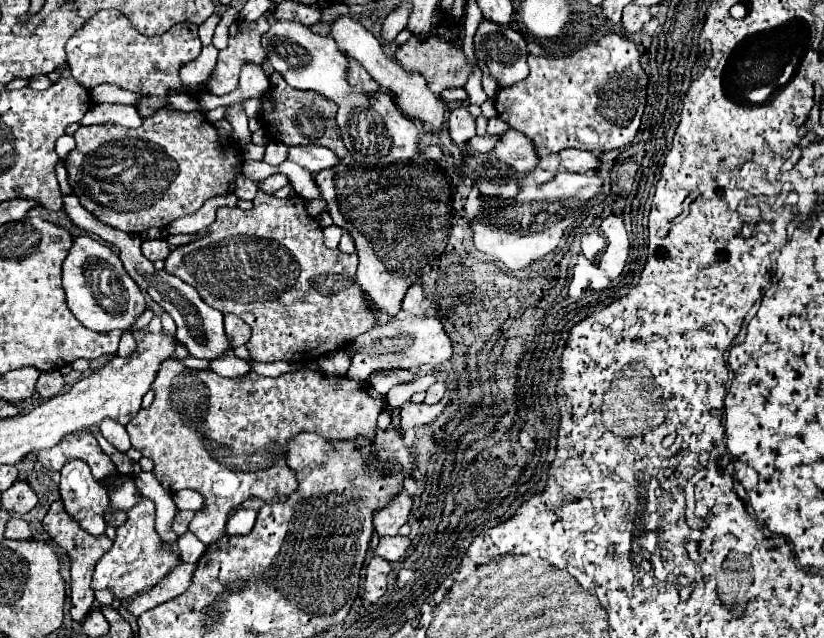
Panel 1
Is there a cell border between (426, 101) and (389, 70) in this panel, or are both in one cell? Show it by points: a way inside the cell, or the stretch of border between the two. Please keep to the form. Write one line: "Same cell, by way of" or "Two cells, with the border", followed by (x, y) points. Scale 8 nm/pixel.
Same cell, by way of (407, 88)

